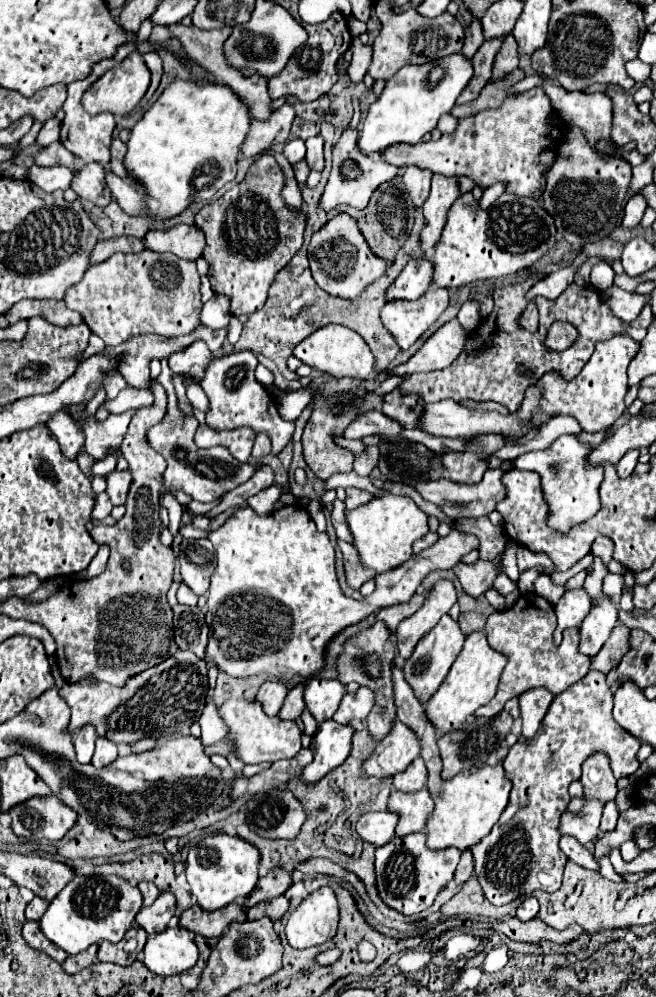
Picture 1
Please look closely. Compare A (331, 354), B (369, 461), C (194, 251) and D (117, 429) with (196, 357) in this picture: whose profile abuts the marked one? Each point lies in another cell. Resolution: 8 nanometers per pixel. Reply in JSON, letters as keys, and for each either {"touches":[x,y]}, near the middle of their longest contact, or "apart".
{"A":"apart","B":"apart","C":"apart","D":"apart"}

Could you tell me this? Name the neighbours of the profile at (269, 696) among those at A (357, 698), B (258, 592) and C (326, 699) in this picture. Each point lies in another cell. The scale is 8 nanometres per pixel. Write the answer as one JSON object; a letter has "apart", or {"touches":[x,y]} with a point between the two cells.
{"A":"apart","B":{"touches":[280,681]},"C":"apart"}

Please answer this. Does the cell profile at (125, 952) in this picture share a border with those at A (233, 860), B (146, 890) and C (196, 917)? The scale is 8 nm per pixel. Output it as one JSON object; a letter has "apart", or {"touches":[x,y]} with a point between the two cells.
{"A":"apart","B":"apart","C":"apart"}

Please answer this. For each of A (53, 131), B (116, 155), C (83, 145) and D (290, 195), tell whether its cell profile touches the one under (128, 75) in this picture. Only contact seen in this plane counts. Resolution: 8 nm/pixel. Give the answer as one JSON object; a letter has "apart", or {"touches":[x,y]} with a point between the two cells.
{"A":"apart","B":"apart","C":{"touches":[96,81]},"D":"apart"}

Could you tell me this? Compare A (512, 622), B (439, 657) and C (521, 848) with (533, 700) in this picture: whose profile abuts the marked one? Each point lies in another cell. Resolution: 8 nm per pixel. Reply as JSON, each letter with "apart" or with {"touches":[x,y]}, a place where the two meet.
{"A":{"touches":[536,687]},"B":"apart","C":{"touches":[542,719]}}

